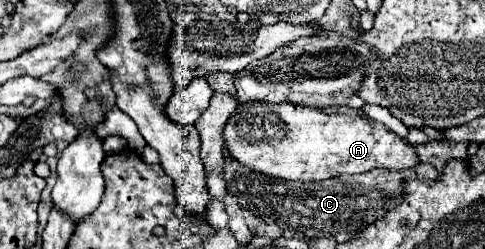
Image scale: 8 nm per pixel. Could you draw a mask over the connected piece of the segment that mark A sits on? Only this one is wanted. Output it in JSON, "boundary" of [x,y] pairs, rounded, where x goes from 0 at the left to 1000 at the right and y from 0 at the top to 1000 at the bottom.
{"boundary":[[[493,414],[472,470],[460,550],[472,614],[501,663],[596,727],[670,727],[707,695],[765,679],[831,687],[864,655],[856,598],[790,494],[744,462],[666,454],[608,414]]]}

